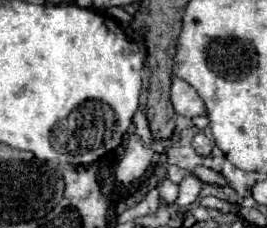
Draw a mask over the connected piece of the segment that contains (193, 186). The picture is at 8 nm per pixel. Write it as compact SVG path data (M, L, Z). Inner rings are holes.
M188 175L182 183L180 183L180 195L178 195L178 207L188 207L190 203L194 203L194 199L198 197L200 189L204 187L204 183L194 177L194 175Z

